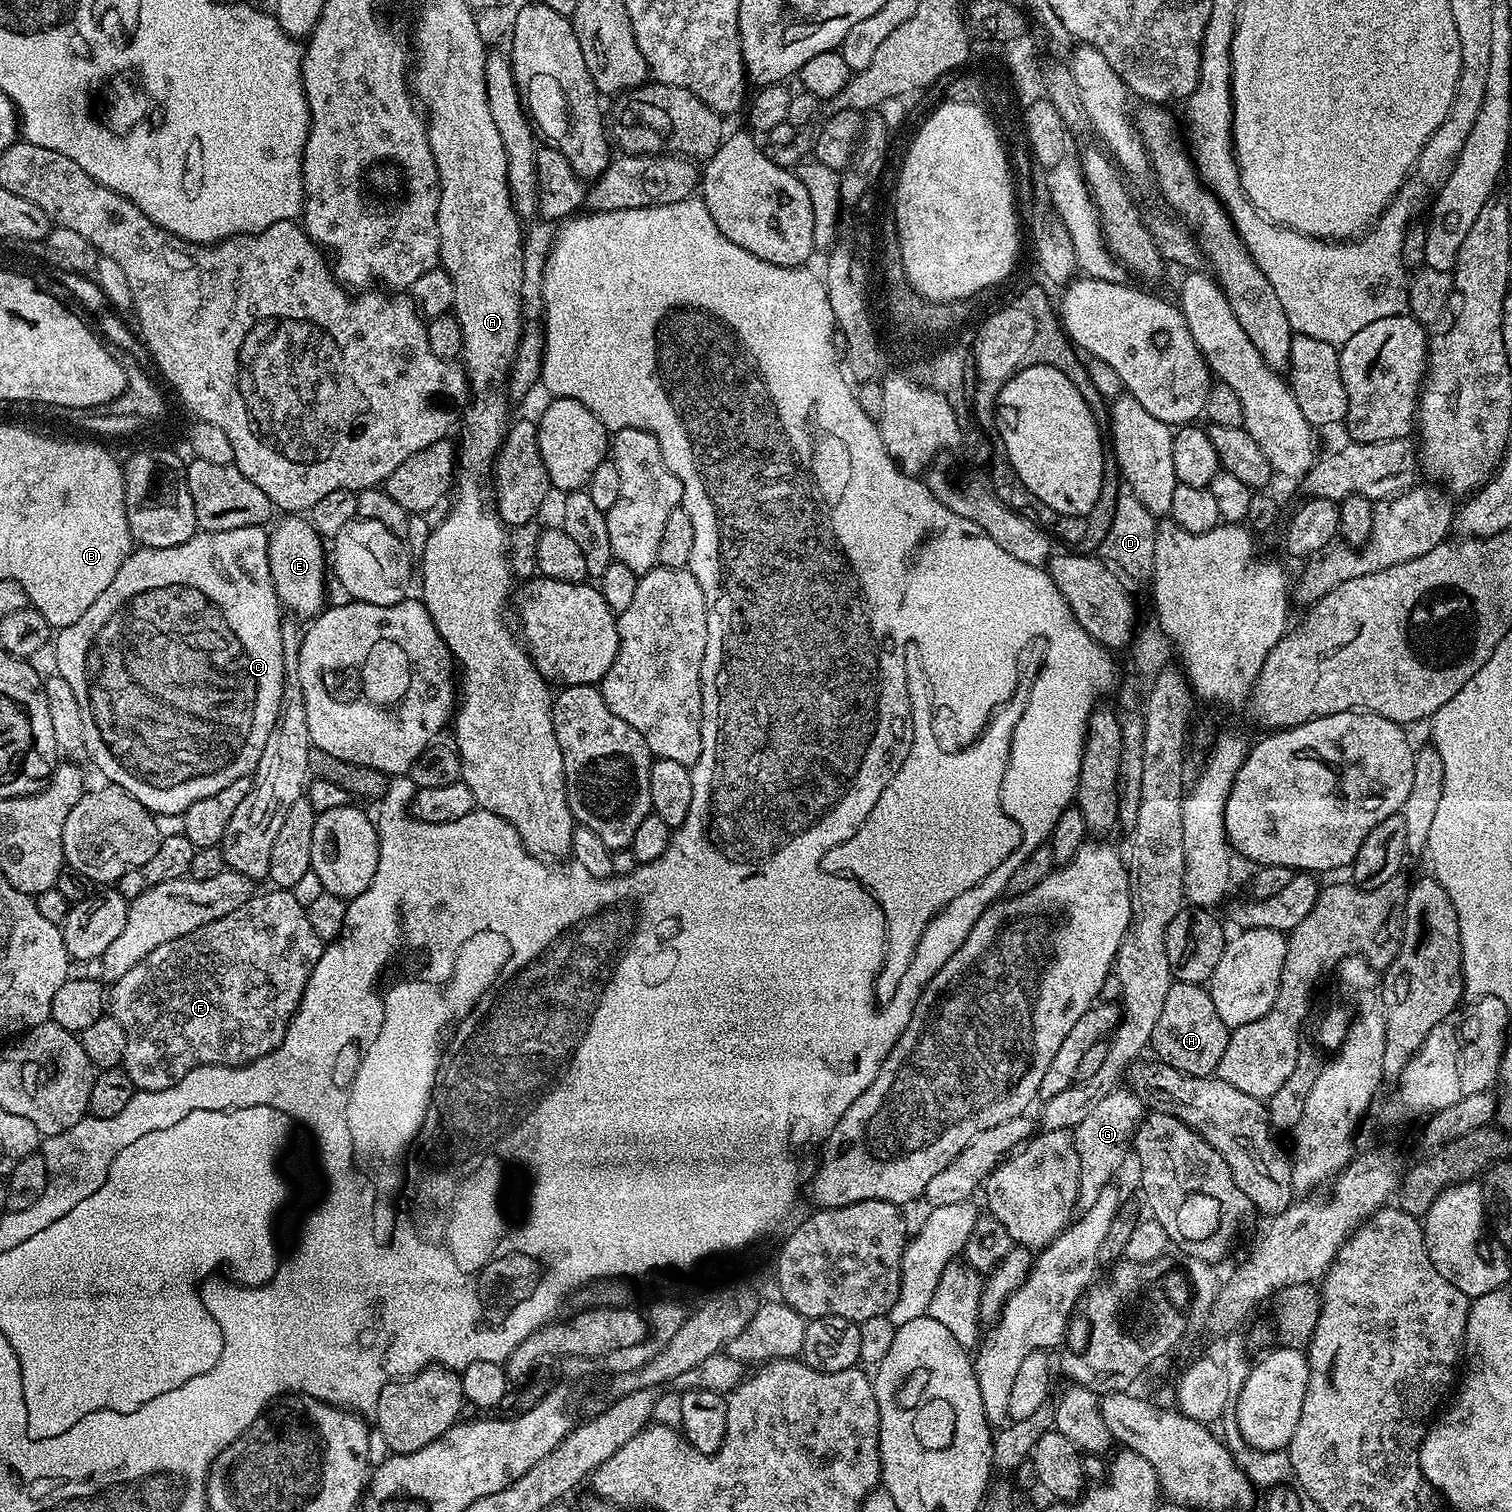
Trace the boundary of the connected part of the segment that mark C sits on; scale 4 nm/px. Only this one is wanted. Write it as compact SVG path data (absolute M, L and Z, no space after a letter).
M246 526L238 530L218 530L217 532L200 530L197 531L196 535L191 536L189 540L182 542L182 546L170 546L169 548L145 548L140 546L129 552L126 562L122 562L118 574L114 574L114 582L110 582L110 586L106 586L106 590L102 590L102 594L98 594L98 602L94 602L94 606L90 606L90 610L86 610L86 614L82 614L82 618L78 618L78 622L59 629L54 636L54 648L56 644L55 671L62 678L66 678L66 682L70 682L70 690L74 690L74 695L78 698L78 706L82 713L83 755L92 759L93 766L105 776L103 779L107 783L117 784L122 787L123 790L128 791L142 806L148 808L155 815L183 814L190 806L194 806L194 802L199 802L201 798L210 798L210 794L218 794L218 790L230 786L230 782L238 782L238 778L243 776L251 777L258 766L258 758L262 758L262 749L266 747L266 738L270 738L270 730L274 730L274 722L278 718L278 710L282 702L284 659L282 658L281 619L282 605L280 599L276 597L274 582L270 574L268 532L261 526Z

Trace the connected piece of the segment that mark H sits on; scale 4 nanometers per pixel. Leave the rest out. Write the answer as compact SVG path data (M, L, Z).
M1173 983L1166 994L1162 1014L1155 1023L1151 1038L1151 1051L1156 1051L1155 1059L1159 1063L1170 1066L1187 1076L1212 1076L1218 1062L1222 1062L1222 1054L1226 1054L1226 1046L1230 1030L1218 1018L1218 1010L1214 1010L1212 993L1207 987L1199 984Z

